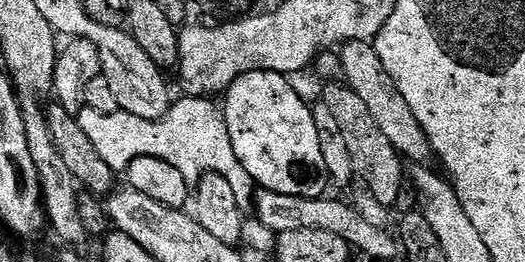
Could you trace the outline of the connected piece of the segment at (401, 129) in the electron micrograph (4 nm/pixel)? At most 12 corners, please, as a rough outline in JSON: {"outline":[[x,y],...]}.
{"outline":[[368,40],[340,45],[344,83],[402,157],[427,134]]}

